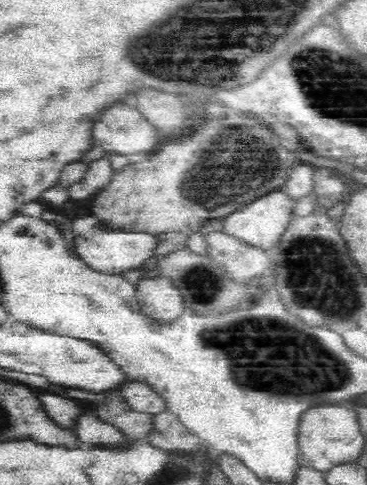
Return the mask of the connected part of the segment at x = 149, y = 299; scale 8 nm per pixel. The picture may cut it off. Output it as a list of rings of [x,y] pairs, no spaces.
[[[165,276],[142,278],[136,285],[136,299],[142,314],[169,322],[186,312],[182,292]]]

